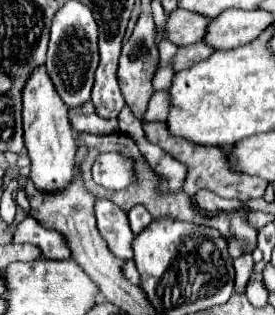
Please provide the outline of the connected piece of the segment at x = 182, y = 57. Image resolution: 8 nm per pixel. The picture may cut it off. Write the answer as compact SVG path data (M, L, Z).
M196 42L192 46L184 46L184 48L178 48L178 54L174 58L174 70L184 70L184 68L190 68L194 64L198 64L200 60L206 60L208 56L214 54L214 48L204 44L204 42Z

